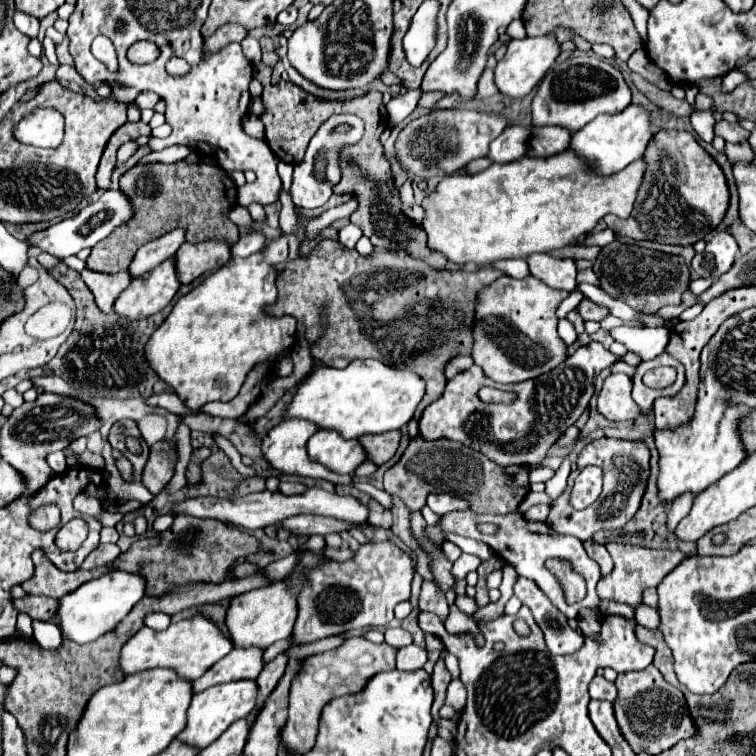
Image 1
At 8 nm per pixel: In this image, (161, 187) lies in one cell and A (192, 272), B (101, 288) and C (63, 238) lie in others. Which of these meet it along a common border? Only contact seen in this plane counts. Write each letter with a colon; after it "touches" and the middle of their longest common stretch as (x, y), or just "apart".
A: touches (208, 240)
B: touches (105, 272)
C: touches (121, 223)

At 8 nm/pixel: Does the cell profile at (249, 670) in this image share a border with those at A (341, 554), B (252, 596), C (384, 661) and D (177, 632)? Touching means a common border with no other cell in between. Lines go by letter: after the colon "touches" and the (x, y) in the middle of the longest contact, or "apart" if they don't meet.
A: apart
B: touches (250, 646)
C: apart
D: touches (214, 664)

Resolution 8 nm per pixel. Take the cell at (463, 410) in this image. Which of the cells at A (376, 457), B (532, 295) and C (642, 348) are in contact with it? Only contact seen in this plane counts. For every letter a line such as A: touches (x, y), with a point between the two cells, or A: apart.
A: apart
B: touches (516, 382)
C: touches (635, 353)

